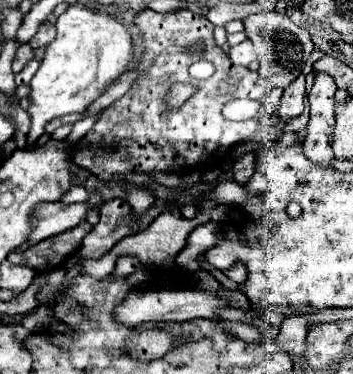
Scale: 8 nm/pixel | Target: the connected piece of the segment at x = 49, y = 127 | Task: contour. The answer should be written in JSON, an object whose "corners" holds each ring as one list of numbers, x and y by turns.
{"corners":[[73,113,73,115,66,115,60,118,53,119,45,126,45,131,49,134,52,134,54,130,56,130,59,126,75,123,77,119,83,119,83,115,77,115,77,113]]}

